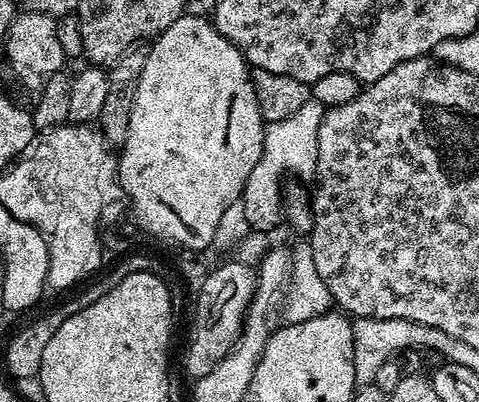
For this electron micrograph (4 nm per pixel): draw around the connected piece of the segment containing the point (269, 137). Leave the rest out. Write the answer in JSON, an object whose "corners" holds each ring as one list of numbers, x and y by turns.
{"corners":[[309,98,306,106,302,106,302,110,298,110,294,114,290,114,290,118,282,118,282,122,274,122,268,124,264,129,264,149,257,164,253,170,250,170,250,175,243,186,243,194,240,201,244,206,244,213,248,224,254,228,257,226,279,225,282,220,282,183,280,178,288,173,294,174,296,178,304,178,300,176,311,177,316,170,318,158,318,126,322,122,326,108,325,105,320,105,316,98]]}

